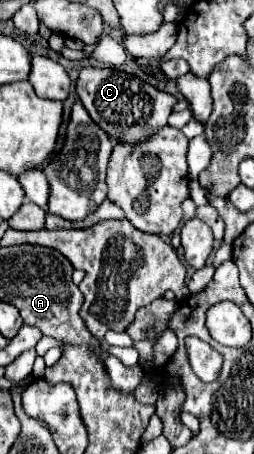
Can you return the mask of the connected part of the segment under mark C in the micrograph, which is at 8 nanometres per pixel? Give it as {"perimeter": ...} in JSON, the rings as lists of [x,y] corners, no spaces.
{"perimeter":[[[84,67],[76,81],[76,93],[90,113],[90,117],[114,139],[126,143],[144,141],[150,133],[154,133],[160,125],[166,123],[176,97],[156,89],[154,85],[136,79],[134,75],[120,69],[100,69],[100,67]]]}

